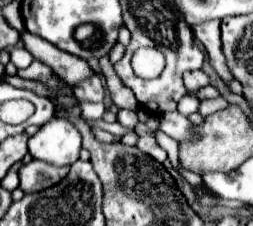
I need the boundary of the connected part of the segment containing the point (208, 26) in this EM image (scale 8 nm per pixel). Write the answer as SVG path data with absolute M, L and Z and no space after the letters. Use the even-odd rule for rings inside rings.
M210 20L210 22L198 24L194 28L194 38L204 46L208 62L216 70L216 74L222 80L232 80L232 76L226 68L224 54L222 54L222 44L220 44L220 20Z

